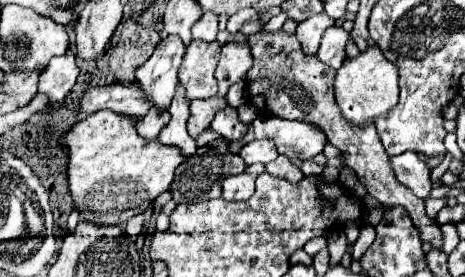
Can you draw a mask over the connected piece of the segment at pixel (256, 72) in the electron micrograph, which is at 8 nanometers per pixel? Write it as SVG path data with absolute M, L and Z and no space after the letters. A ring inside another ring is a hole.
M284 31L276 33L256 33L250 37L248 45L252 47L254 65L246 77L246 87L250 93L252 103L258 111L262 111L262 101L266 103L268 111L282 119L296 119L296 121L312 121L316 123L328 137L328 141L340 149L346 157L346 165L356 171L360 181L366 185L368 193L376 197L384 207L400 205L408 211L414 227L420 229L420 239L430 243L434 249L442 249L444 235L434 219L428 217L424 209L424 201L416 197L408 187L399 183L390 167L389 155L386 153L374 125L368 127L354 127L352 123L344 121L340 109L334 101L334 69L328 69L320 63L314 55L304 55L298 39L294 35L286 35Z

